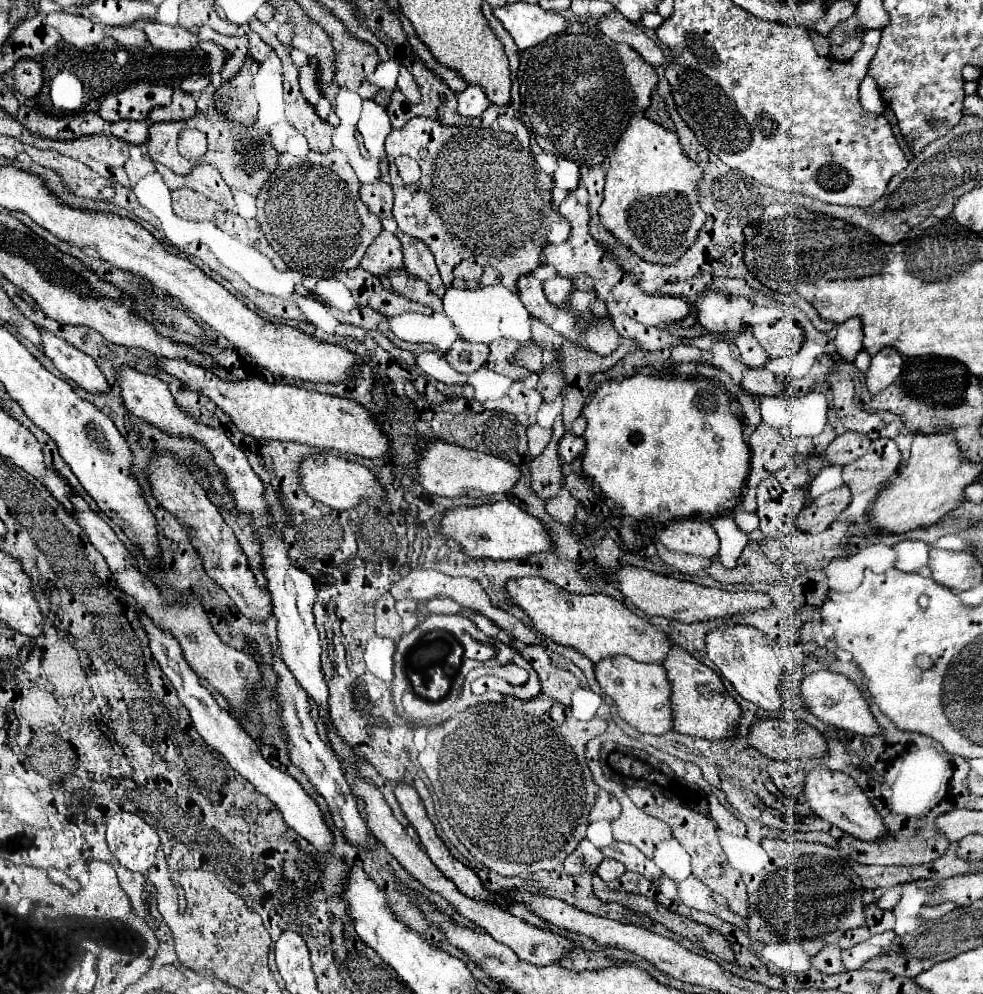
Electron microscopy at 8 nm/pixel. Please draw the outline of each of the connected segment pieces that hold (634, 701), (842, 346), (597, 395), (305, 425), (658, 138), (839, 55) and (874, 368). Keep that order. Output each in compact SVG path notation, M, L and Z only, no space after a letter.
M627 656L605 658L595 666L597 682L619 708L619 716L643 734L665 734L673 728L671 682L661 664L645 664Z
M851 318L843 324L837 324L835 326L835 348L837 348L837 354L845 360L845 362L853 362L857 352L861 352L861 340L863 340L863 328L859 324L857 318Z
M635 374L625 378L623 382L603 382L599 384L599 388L593 392L591 402L585 404L581 416L587 420L587 428L583 432L585 438L585 452L583 452L583 474L587 478L591 478L599 490L603 498L611 498L615 502L617 508L621 508L623 516L631 516L635 520L643 520L643 518L651 518L653 522L659 524L667 524L673 520L681 520L681 518L693 518L693 516L717 516L721 512L731 512L741 498L741 488L745 484L745 478L749 474L749 448L747 442L743 438L743 422L741 418L735 418L729 412L729 396L719 388L717 382L701 378L701 380L671 380L667 376L645 376L645 374Z
M159 358L157 366L177 378L185 388L191 388L219 406L231 422L253 438L263 440L293 440L303 442L321 450L337 450L347 454L357 454L363 458L379 458L389 454L389 440L381 428L371 420L367 408L361 404L321 394L315 390L305 390L289 384L269 384L263 378L247 376L243 380L221 380L207 368L199 368L193 362L179 358Z
M637 112L631 118L631 124L623 132L615 152L609 160L607 182L605 182L605 200L599 208L599 218L605 230L609 230L625 248L651 264L675 264L689 246L697 240L699 230L705 226L705 212L697 202L697 182L701 178L701 168L691 164L683 156L681 144L675 132L661 128L653 120L645 118L643 112Z
M861 36L849 38L843 46L839 46L839 48L833 46L833 48L831 48L831 56L833 56L835 60L847 60L847 58L851 58L851 56L857 52L859 44L861 44Z
M883 348L883 352L875 354L871 358L869 370L865 372L869 394L879 394L889 384L893 384L895 378L901 374L901 366L903 358L899 356L899 352L895 352L895 348Z

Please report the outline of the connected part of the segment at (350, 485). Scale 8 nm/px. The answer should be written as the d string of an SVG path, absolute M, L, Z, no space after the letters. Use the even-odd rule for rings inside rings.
M327 452L321 454L311 454L307 458L301 460L299 464L299 480L301 480L301 488L315 500L335 508L335 510L349 510L353 508L363 496L367 498L383 498L383 490L377 484L373 472L369 472L365 466L345 460L341 456L333 456Z

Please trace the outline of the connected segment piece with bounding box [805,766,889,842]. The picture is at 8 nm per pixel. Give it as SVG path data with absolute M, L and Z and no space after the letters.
M823 766L815 768L807 778L805 778L805 796L807 802L811 806L811 810L825 822L837 826L839 830L843 830L845 834L865 840L865 842L873 842L873 840L885 840L887 828L883 824L881 814L871 806L869 798L863 794L863 790L855 784L855 780L843 772L831 772Z

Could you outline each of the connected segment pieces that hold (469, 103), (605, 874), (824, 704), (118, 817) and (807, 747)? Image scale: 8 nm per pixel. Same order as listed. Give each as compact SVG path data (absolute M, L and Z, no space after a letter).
M467 86L459 96L457 96L457 112L461 116L467 116L467 118L477 118L481 116L481 112L487 110L487 100L483 96L483 88L475 88L475 86Z
M605 858L605 860L597 866L597 876L599 876L601 880L605 880L605 882L611 882L611 880L619 878L623 872L625 872L623 864L619 864L617 860L609 860L609 858Z
M815 672L805 676L803 684L801 684L801 694L803 694L803 702L809 708L811 714L815 714L819 720L823 720L829 726L835 728L843 728L861 736L877 736L881 734L881 726L877 724L875 716L871 714L871 708L865 700L865 696L861 694L859 686L855 682L851 682L845 674L837 674L837 672Z
M119 812L107 822L107 844L123 868L145 874L155 862L159 836L135 814Z
M757 720L749 744L773 760L821 758L827 754L827 738L803 720Z

